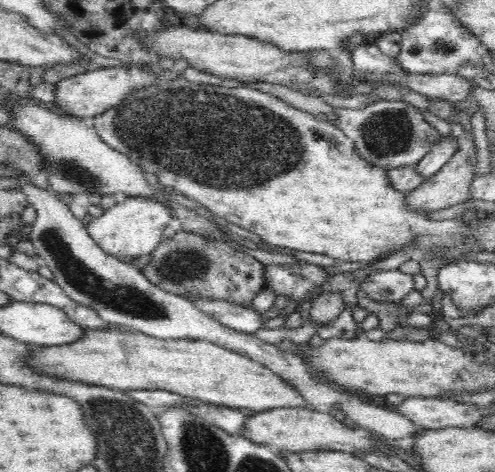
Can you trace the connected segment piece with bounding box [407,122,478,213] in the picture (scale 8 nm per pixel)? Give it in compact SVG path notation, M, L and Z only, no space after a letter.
M450 122L450 126L451 136L457 138L458 149L454 156L450 158L448 164L445 164L436 174L425 179L418 188L407 194L409 208L415 212L430 213L439 211L466 202L471 198L470 186L472 186L474 180L474 172L476 172L476 163L478 162L474 136L470 131L466 131L464 125L460 122Z

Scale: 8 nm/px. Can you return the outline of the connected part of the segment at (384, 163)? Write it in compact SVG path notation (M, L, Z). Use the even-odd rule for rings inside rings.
M376 101L364 109L336 107L335 113L336 126L354 141L360 156L382 169L417 165L440 136L414 105L404 101Z

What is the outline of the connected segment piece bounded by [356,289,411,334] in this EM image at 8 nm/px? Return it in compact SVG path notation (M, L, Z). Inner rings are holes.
M362 289L356 292L357 306L365 308L371 313L376 314L379 320L379 327L385 334L399 326L398 320L411 315L411 307L403 306L401 303L385 302L382 303L372 300Z

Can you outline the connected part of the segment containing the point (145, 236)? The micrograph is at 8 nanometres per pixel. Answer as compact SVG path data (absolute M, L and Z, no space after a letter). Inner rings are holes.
M126 198L108 208L99 218L94 218L87 226L90 237L106 254L118 260L136 259L142 254L151 254L161 244L163 232L171 222L174 214L170 206L155 198Z

